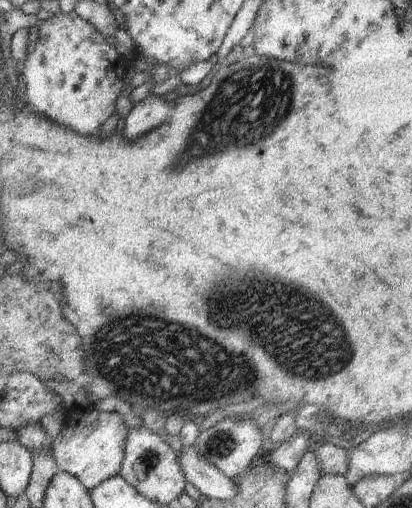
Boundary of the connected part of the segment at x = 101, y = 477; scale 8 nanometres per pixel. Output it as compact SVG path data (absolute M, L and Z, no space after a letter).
M75 407L71 412L73 416L69 416L67 424L52 439L51 453L59 471L75 475L88 491L92 491L102 482L116 477L121 472L130 428L125 424L123 415L117 412L99 412L94 407L90 411L83 407Z

